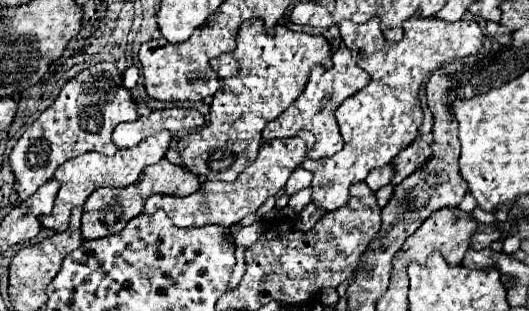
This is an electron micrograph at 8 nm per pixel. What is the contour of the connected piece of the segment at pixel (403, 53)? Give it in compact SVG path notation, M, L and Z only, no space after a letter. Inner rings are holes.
M377 17L363 25L343 21L339 23L339 31L345 47L363 51L359 63L371 75L371 81L359 93L345 99L337 109L337 123L341 127L345 147L333 157L319 161L305 159L303 163L303 169L313 173L311 203L323 211L335 211L349 203L349 187L353 183L365 181L371 169L389 165L399 155L399 151L403 151L419 137L423 113L417 101L417 93L421 83L437 67L441 69L459 57L485 53L491 45L475 21L463 19L457 23L447 23L439 19L413 17L405 23L405 35L399 43L383 39ZM325 181L329 181L329 185L323 185Z

